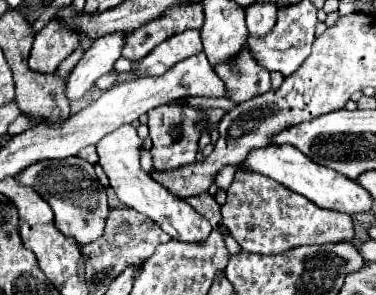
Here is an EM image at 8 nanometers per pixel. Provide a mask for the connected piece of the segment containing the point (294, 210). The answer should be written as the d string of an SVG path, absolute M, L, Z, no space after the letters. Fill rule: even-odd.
M237 169L235 179L227 189L227 201L221 205L221 215L231 237L243 247L243 251L261 255L279 255L301 245L353 241L355 237L355 227L347 213L321 209L277 181L245 169Z

